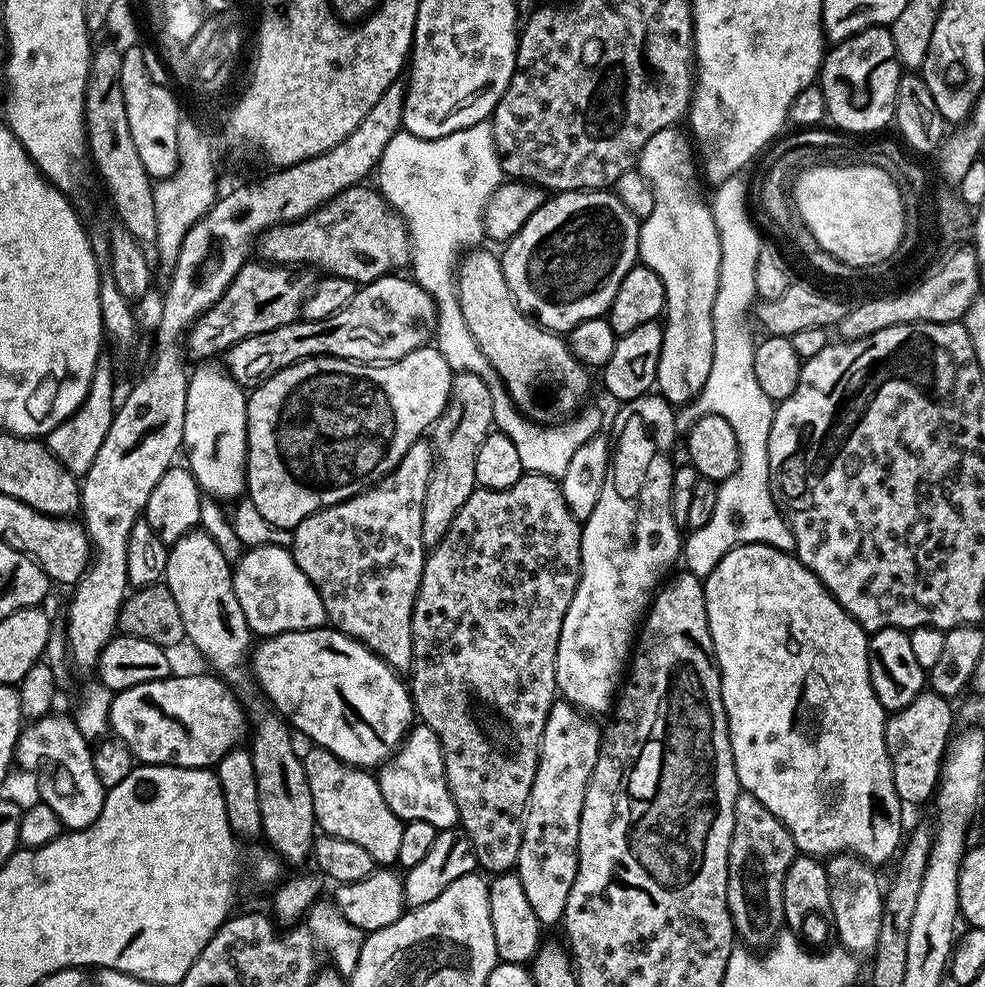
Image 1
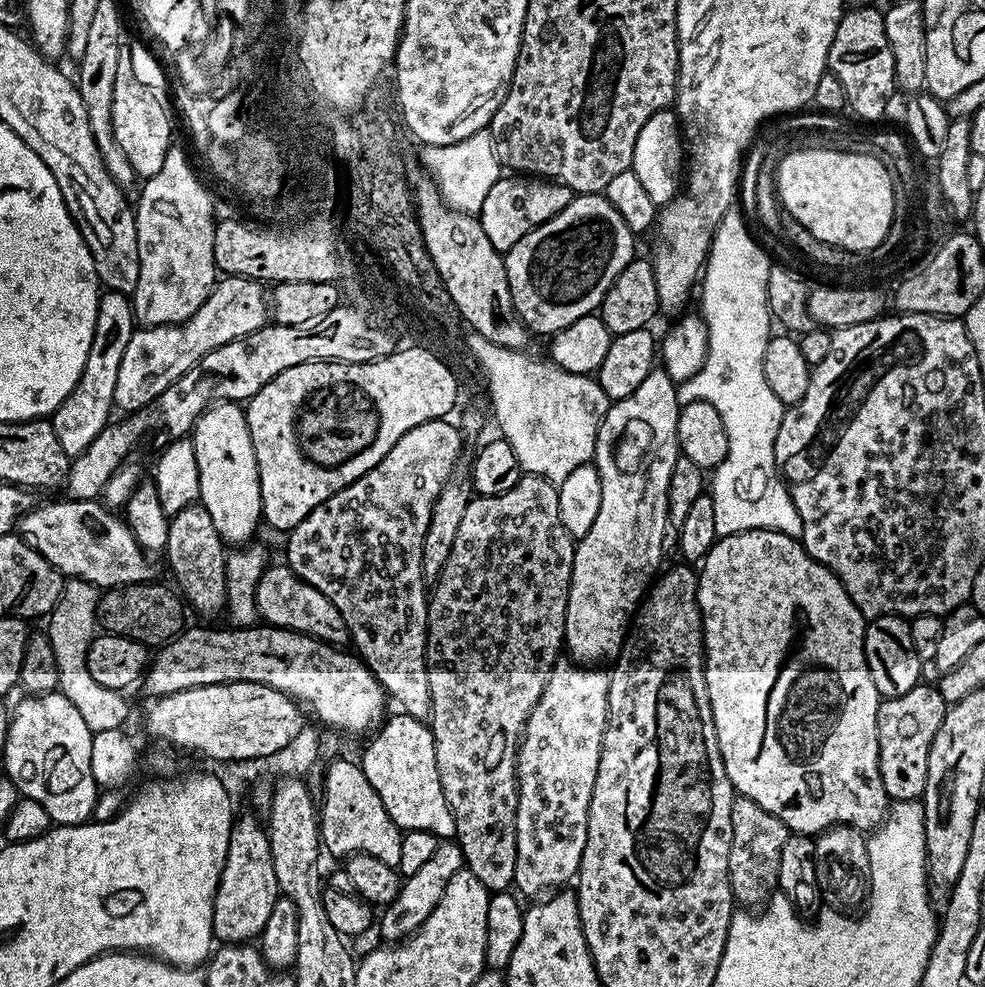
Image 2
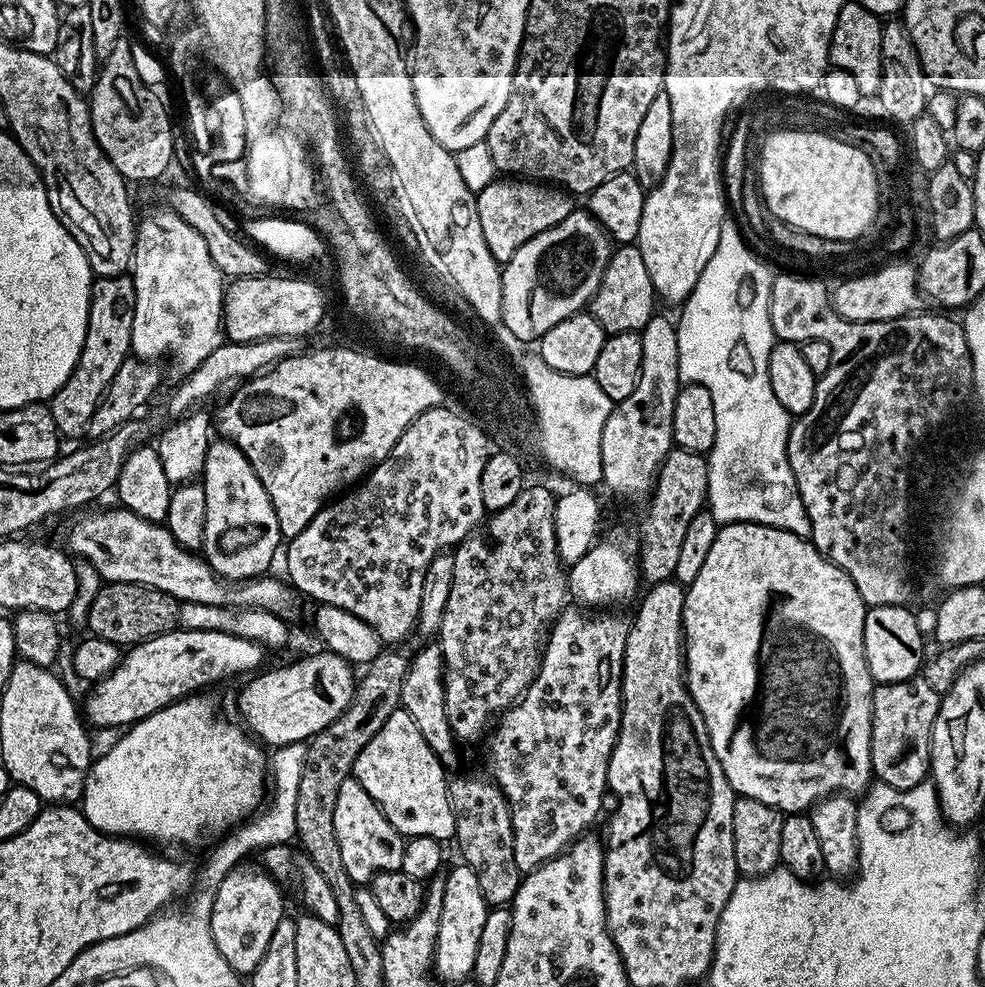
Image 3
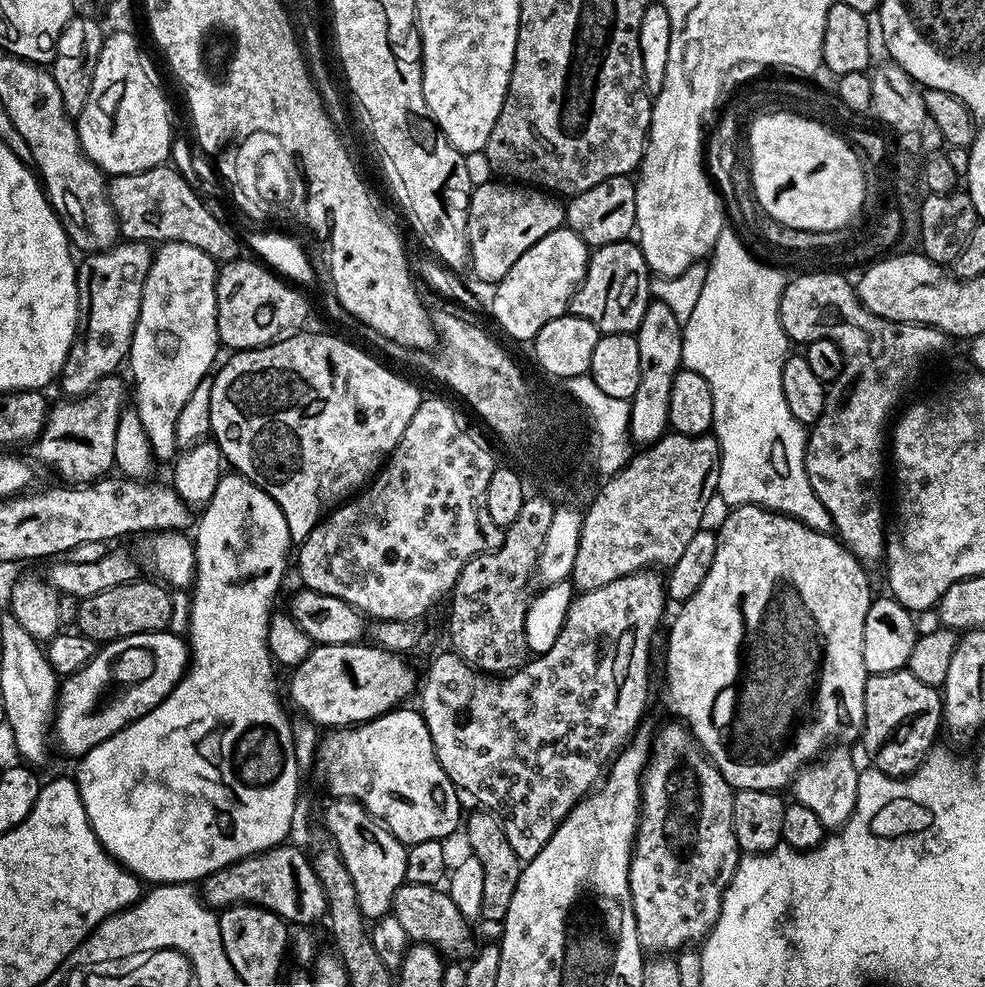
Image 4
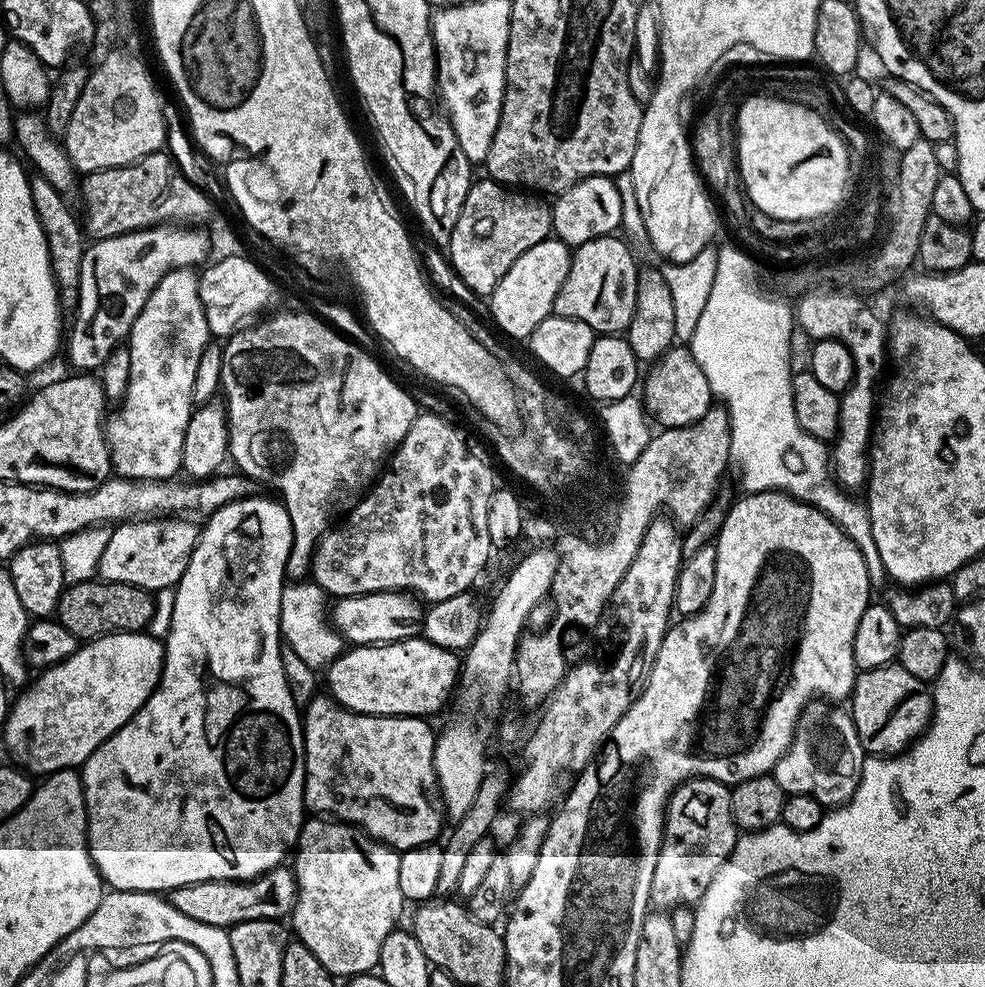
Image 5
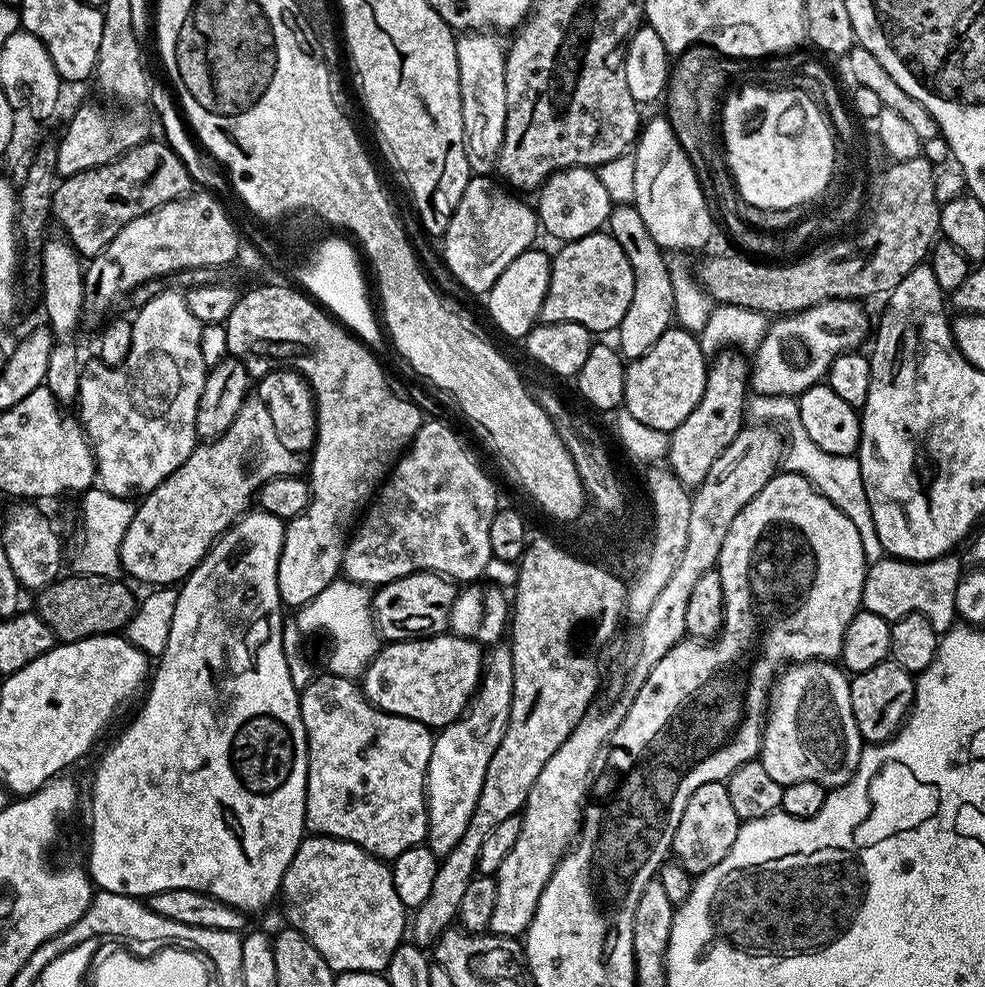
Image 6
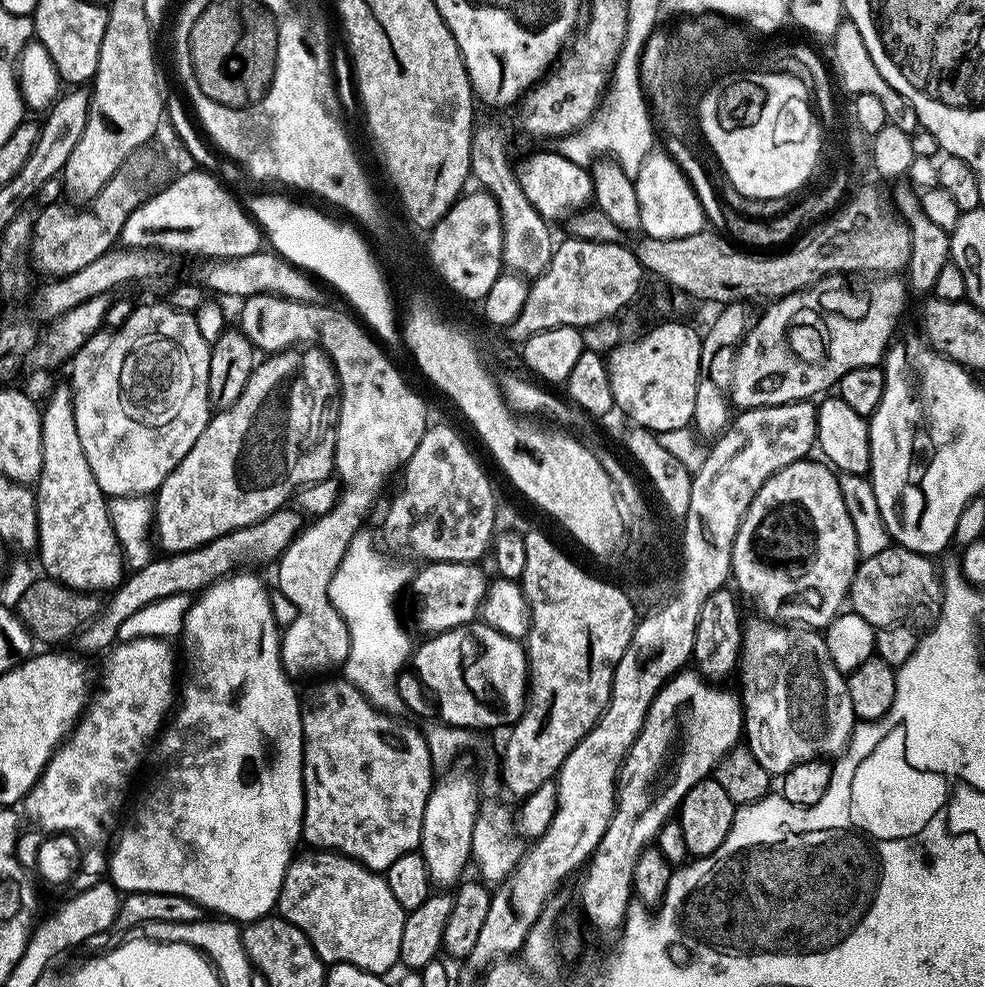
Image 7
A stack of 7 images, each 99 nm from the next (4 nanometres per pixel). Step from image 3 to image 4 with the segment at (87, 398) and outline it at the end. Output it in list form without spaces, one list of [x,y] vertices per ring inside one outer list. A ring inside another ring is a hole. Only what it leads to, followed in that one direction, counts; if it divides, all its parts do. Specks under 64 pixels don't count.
[[[117,242],[105,252],[93,252],[78,264],[76,285],[80,291],[80,321],[76,337],[58,377],[68,398],[94,391],[102,378],[119,373],[132,349],[132,335],[140,313],[140,299],[154,252],[144,242]]]

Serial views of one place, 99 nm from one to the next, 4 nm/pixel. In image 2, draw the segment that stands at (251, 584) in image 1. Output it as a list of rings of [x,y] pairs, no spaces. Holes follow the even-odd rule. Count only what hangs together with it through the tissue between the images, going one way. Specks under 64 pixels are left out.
[[[269,566],[255,581],[254,595],[259,619],[273,628],[288,628],[292,632],[303,632],[305,636],[333,646],[349,643],[348,627],[338,610],[321,592],[314,590],[287,566]]]

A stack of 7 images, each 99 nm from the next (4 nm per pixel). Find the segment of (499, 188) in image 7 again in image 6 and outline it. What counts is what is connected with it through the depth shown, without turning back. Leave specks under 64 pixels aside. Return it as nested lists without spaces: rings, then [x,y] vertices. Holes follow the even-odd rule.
[[[472,30],[456,41],[458,78],[462,90],[462,122],[468,167],[476,174],[496,172],[498,154],[506,130],[506,78],[504,77],[505,45],[496,34]]]

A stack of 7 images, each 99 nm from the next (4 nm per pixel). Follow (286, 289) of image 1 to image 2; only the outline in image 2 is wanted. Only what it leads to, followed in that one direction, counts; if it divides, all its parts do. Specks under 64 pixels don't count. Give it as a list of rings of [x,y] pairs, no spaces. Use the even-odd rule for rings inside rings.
[[[224,276],[212,289],[208,300],[202,302],[202,306],[198,306],[196,313],[185,324],[163,324],[157,328],[140,326],[133,331],[130,343],[126,345],[126,350],[122,354],[122,363],[118,366],[118,379],[114,385],[115,407],[119,411],[121,408],[121,413],[124,414],[147,409],[156,403],[162,390],[166,390],[166,386],[178,382],[178,378],[182,378],[186,370],[202,362],[202,358],[206,358],[210,350],[218,350],[218,346],[226,346],[226,342],[234,342],[238,338],[249,336],[254,330],[264,327],[269,320],[270,300],[266,295],[265,285],[258,280],[247,280],[241,276]]]

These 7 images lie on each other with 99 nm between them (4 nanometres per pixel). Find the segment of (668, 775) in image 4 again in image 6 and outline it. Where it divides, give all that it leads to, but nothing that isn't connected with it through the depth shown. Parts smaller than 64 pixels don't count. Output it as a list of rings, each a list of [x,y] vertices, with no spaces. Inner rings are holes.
[[[710,782],[706,786],[698,786],[698,790],[690,794],[690,802],[686,802],[686,810],[682,810],[682,818],[674,830],[671,855],[687,872],[699,874],[710,870],[710,866],[722,862],[730,846],[734,846],[741,823],[738,814],[734,814],[727,783]]]

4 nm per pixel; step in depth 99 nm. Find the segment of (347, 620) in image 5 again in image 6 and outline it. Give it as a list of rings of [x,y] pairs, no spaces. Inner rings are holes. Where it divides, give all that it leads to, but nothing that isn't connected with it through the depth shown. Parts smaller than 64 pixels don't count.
[[[437,572],[406,574],[406,578],[398,578],[389,584],[381,584],[375,589],[372,596],[372,623],[375,624],[377,633],[388,642],[443,633],[449,627],[448,619],[456,601],[457,591],[457,585],[453,581],[446,576],[439,576]]]

